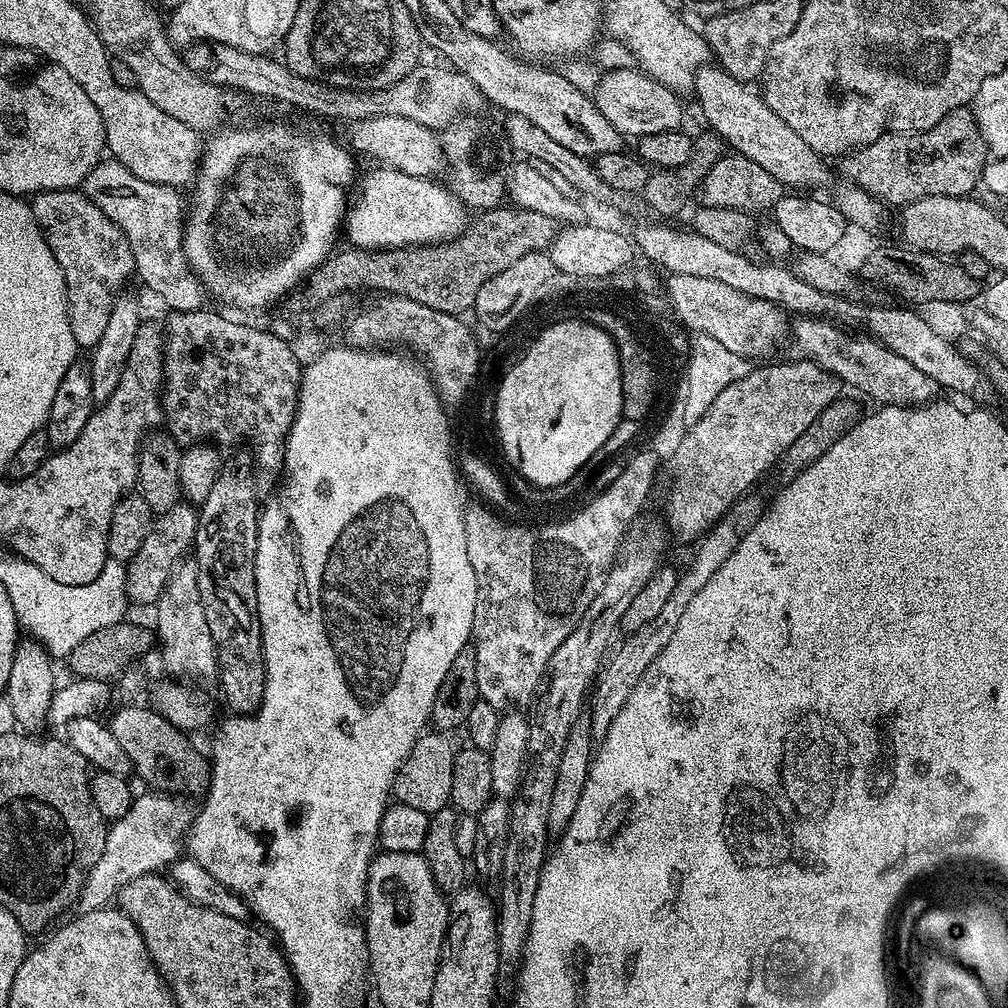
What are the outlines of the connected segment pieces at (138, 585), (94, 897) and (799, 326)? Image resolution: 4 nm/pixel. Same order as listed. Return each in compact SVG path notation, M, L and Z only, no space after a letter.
M187 502L175 504L170 510L159 513L153 519L150 534L146 534L146 542L138 549L138 554L127 561L126 564L126 587L128 599L133 605L155 605L162 590L168 585L178 562L185 559L184 556L193 551L196 542L196 517L197 509Z
M164 790L145 793L145 796L137 795L133 799L130 810L126 810L122 818L111 821L101 857L93 868L88 869L84 878L84 889L80 891L78 901L80 912L105 907L111 901L108 899L111 896L113 899L134 878L151 876L167 869L185 851L188 829L194 819L194 808L188 805L191 803L183 795L169 794Z
M797 319L790 328L791 355L814 362L822 370L831 372L841 385L849 384L850 387L857 388L861 397L869 396L870 399L877 400L877 405L880 406L907 408L930 404L937 399L938 385L934 378L922 374L912 362L890 351L879 341L864 334L851 336L843 330L843 327L827 319Z

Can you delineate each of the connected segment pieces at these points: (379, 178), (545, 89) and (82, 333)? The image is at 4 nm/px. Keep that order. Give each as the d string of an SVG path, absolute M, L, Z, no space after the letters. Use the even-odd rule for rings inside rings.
M376 166L372 173L361 179L360 193L356 201L351 201L346 212L346 232L353 249L365 252L379 252L381 250L395 250L397 248L419 248L433 244L446 244L449 240L457 240L469 227L469 209L457 196L452 195L447 187L444 188L432 178L402 174L398 170L387 166Z
M453 19L449 28L430 28L439 34L440 40L430 40L431 47L440 52L453 69L466 75L481 91L485 99L496 104L512 116L526 118L538 126L556 142L587 158L601 156L602 153L621 151L623 135L607 121L598 110L595 101L573 84L559 71L542 70L539 65L528 66L490 39L472 31L460 20Z
M63 188L38 192L31 197L34 218L44 230L44 237L62 266L68 287L68 317L77 349L92 350L105 333L111 311L125 291L124 283L133 279L136 263L126 234L83 191Z

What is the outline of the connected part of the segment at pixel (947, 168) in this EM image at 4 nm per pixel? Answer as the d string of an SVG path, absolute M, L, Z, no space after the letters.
M963 107L946 114L942 122L925 132L886 132L865 148L855 149L843 163L845 174L855 187L866 190L885 205L907 206L932 195L967 197L975 193L989 156L975 116Z

